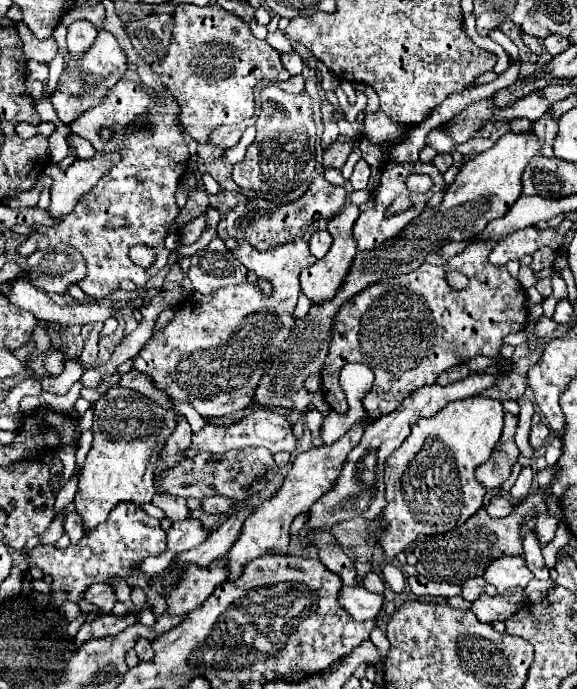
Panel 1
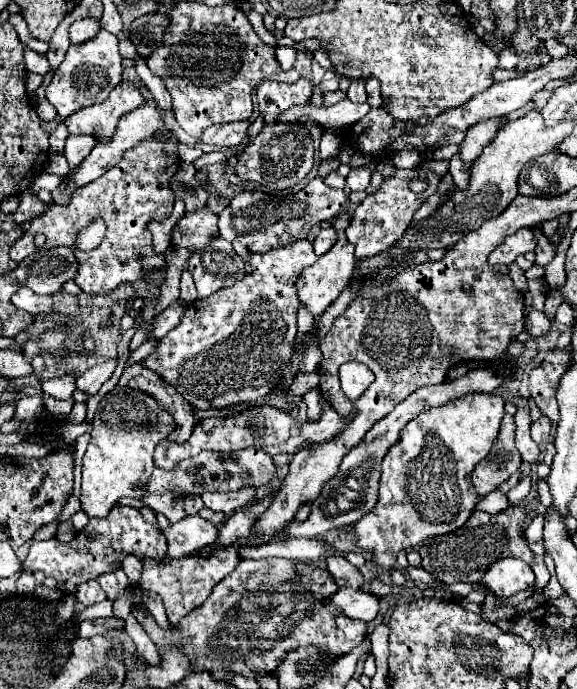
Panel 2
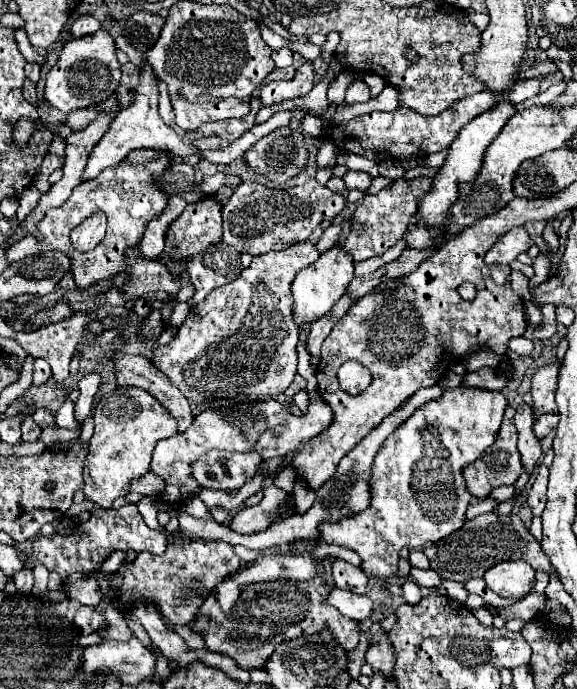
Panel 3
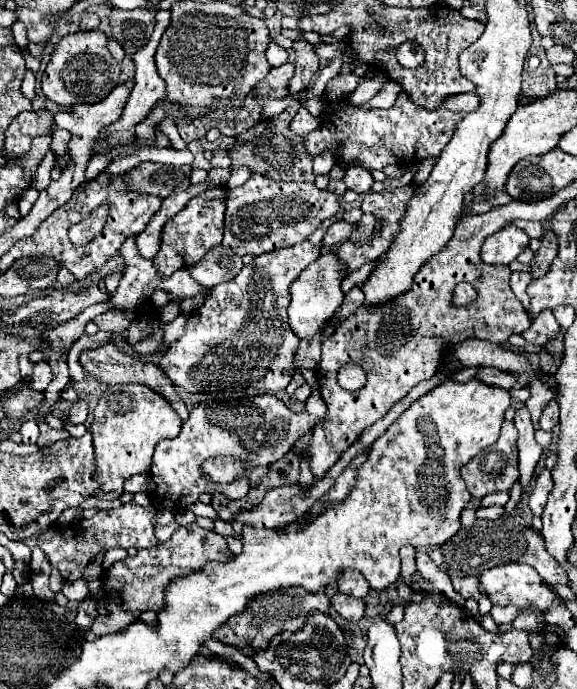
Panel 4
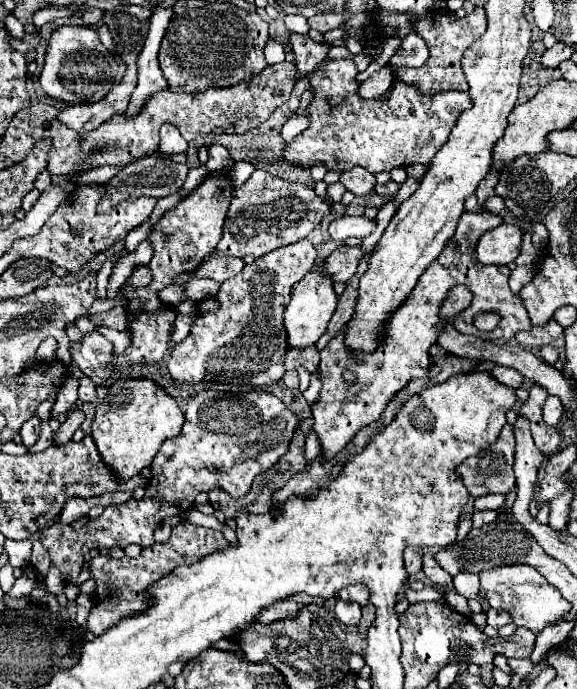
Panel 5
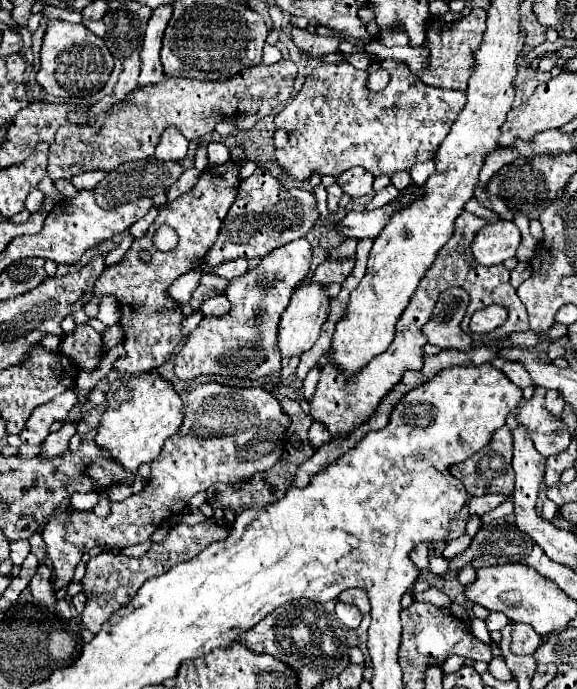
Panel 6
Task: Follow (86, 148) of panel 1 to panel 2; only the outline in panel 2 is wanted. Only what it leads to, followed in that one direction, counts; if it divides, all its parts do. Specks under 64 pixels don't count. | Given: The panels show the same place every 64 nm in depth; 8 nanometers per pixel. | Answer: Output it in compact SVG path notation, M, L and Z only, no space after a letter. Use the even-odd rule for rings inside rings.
M70 134L66 138L66 148L64 148L64 156L68 158L70 162L70 168L76 168L94 148L96 140L90 138L90 136L76 136L76 134Z

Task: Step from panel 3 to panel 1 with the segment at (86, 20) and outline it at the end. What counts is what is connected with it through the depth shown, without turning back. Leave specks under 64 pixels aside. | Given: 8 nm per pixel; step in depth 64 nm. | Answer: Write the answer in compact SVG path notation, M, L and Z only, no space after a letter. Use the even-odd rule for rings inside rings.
M78 20L78 22L70 24L68 36L66 36L70 56L76 58L76 60L84 58L86 50L90 50L92 48L92 42L96 40L96 34L98 34L96 28L88 20Z

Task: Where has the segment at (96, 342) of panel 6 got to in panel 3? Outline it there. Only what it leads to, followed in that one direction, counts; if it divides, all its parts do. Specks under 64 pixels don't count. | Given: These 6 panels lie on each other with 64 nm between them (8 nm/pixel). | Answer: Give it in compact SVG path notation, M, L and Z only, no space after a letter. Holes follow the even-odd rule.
M116 352L114 356L114 376L118 386L138 386L142 390L148 390L176 420L178 420L178 434L188 430L188 426L194 422L192 408L184 394L160 370L146 358L146 356L132 356Z

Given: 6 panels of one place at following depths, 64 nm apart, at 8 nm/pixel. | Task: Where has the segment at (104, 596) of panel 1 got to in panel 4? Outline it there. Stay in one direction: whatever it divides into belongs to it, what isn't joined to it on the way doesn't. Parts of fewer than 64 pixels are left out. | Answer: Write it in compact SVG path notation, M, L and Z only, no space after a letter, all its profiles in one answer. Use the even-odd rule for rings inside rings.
M76 580L72 584L64 584L62 588L64 596L68 600L76 600L76 602L82 602L82 600L88 600L90 598L90 590L88 590L88 582L86 580Z

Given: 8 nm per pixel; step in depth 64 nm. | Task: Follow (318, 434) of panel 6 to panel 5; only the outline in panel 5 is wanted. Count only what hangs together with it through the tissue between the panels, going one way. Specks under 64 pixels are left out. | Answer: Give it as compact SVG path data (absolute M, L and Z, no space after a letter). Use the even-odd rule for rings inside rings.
M310 432L308 438L306 438L304 454L306 454L306 468L310 466L310 460L316 460L316 456L320 454L320 440L318 440L318 436L314 432Z

